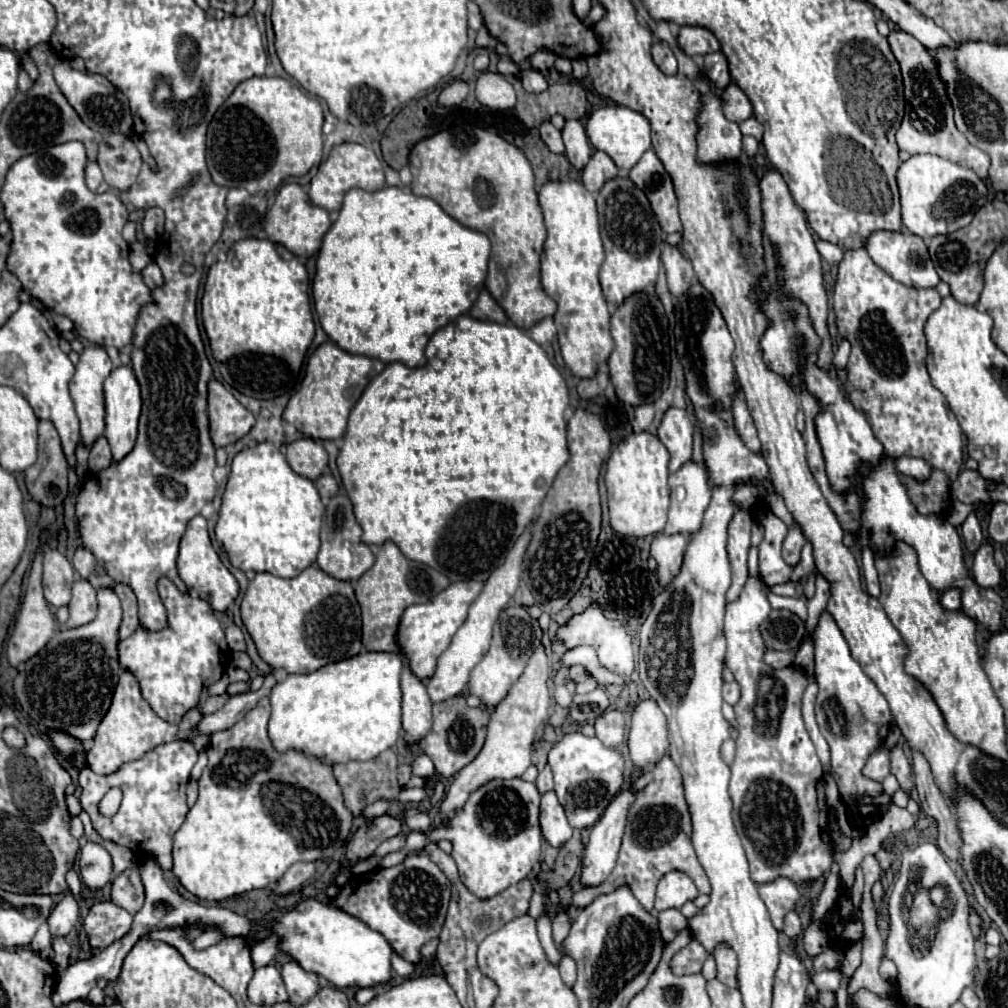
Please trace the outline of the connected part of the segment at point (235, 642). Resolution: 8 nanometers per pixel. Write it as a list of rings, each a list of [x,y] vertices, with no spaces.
[[[231,625],[225,629],[227,635],[227,643],[233,651],[245,651],[245,639],[243,639],[243,631],[237,625]]]

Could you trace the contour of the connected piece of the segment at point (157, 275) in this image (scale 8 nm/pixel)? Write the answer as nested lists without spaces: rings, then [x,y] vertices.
[[[149,263],[141,273],[143,273],[143,279],[145,279],[145,283],[147,283],[149,289],[157,289],[157,287],[163,285],[161,269],[159,269],[155,263]]]

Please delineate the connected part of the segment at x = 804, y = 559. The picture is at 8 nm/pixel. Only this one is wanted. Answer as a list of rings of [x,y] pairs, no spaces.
[[[806,543],[805,547],[803,547],[801,561],[795,565],[793,575],[791,575],[791,581],[799,581],[801,577],[805,577],[805,575],[809,575],[809,573],[815,573],[815,563],[811,549],[813,549],[813,547],[811,547],[811,543]]]

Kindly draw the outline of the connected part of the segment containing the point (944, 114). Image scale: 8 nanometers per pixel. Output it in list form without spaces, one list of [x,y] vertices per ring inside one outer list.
[[[891,31],[889,45],[901,65],[903,83],[905,83],[905,117],[901,127],[897,129],[897,145],[909,155],[917,153],[933,153],[943,159],[949,159],[957,165],[973,169],[981,179],[987,179],[989,171],[989,155],[981,149],[967,143],[965,135],[957,131],[953,123],[953,107],[945,93],[945,83],[937,73],[937,65],[933,61],[933,53],[927,51],[913,35],[905,31]]]

